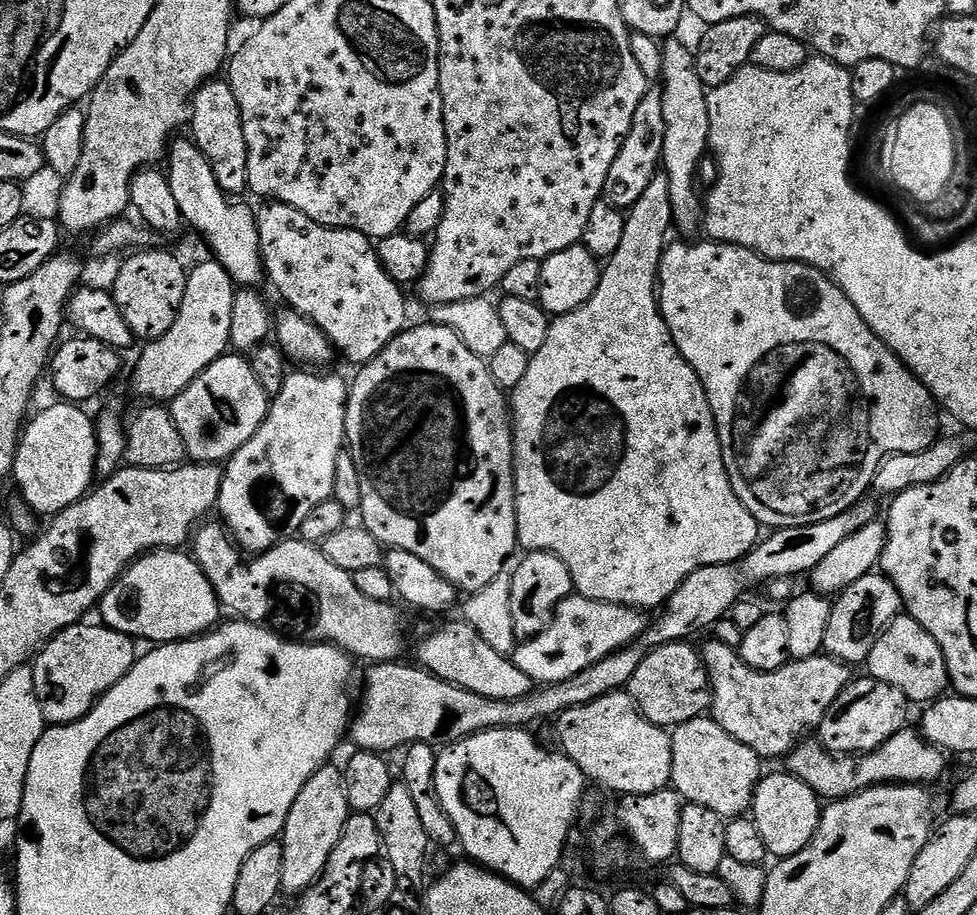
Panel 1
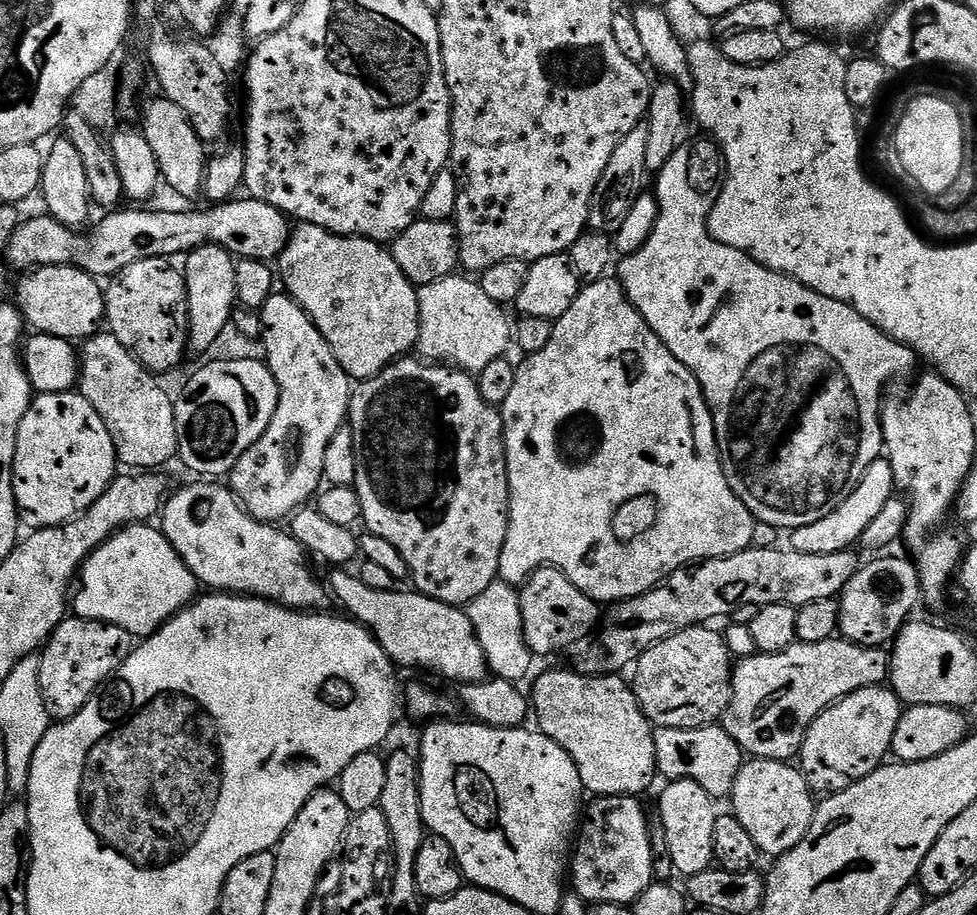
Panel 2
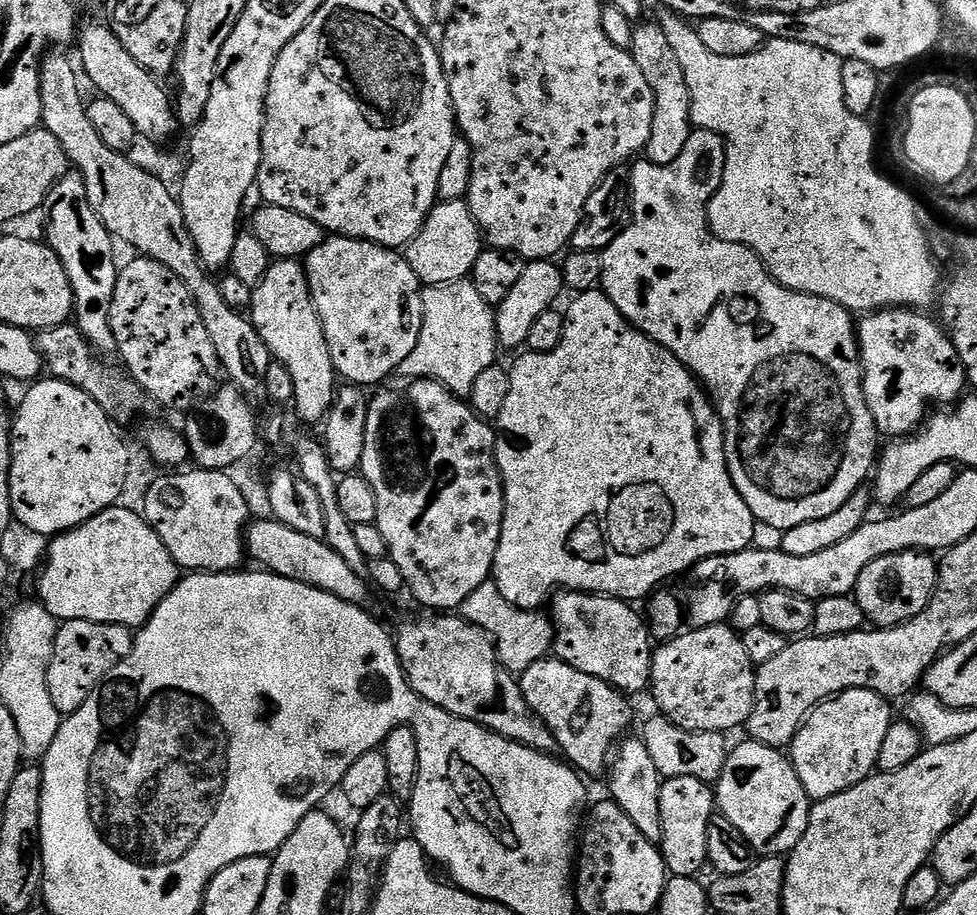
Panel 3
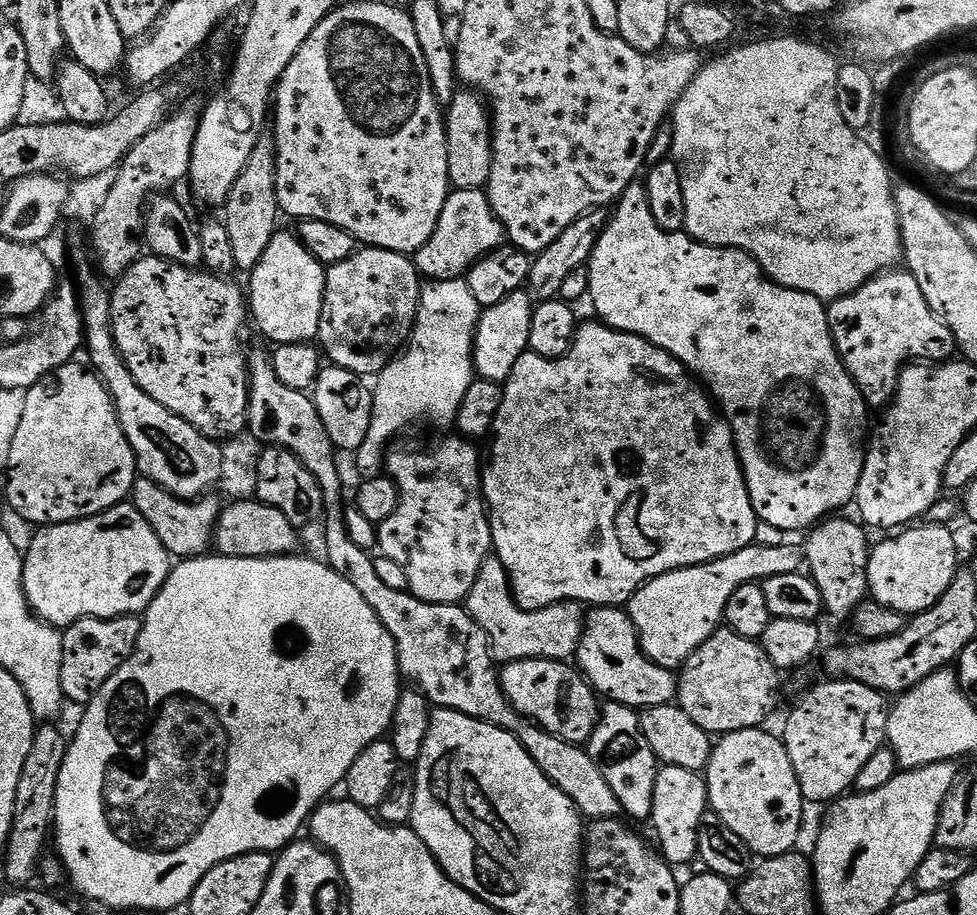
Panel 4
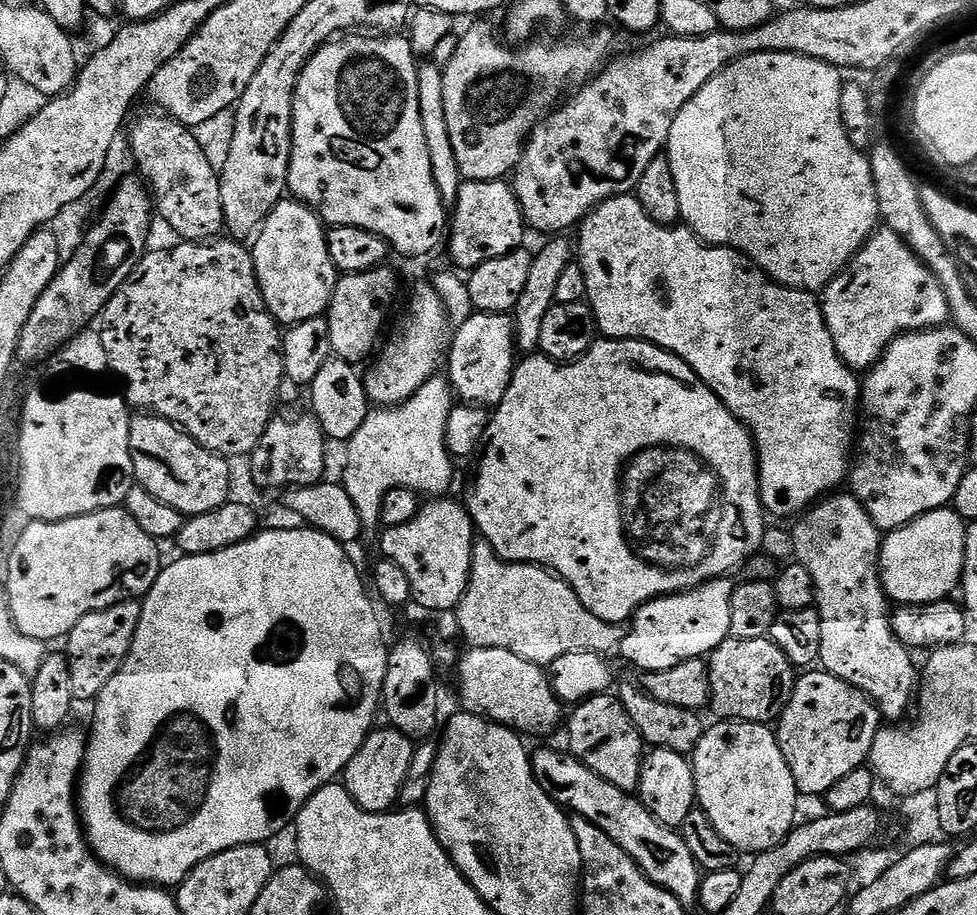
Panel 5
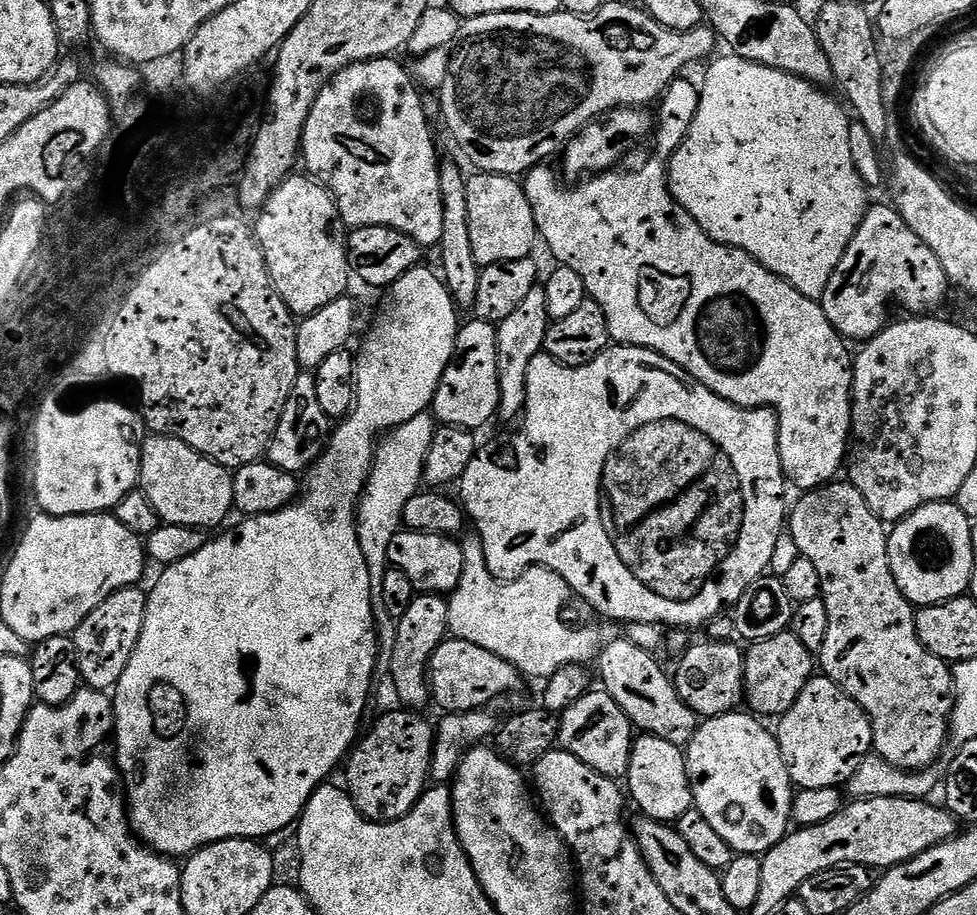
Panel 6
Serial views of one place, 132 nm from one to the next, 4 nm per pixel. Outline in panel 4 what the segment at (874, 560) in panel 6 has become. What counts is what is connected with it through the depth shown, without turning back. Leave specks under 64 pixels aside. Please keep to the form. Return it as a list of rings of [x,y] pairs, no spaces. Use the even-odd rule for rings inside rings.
[[[828,518],[807,533],[808,541],[802,544],[807,571],[822,594],[824,612],[836,620],[847,621],[852,612],[869,595],[868,544],[869,533],[863,523]],[[856,523],[856,524],[855,524]],[[865,532],[865,533],[864,533]],[[809,568],[809,569],[808,569]]]

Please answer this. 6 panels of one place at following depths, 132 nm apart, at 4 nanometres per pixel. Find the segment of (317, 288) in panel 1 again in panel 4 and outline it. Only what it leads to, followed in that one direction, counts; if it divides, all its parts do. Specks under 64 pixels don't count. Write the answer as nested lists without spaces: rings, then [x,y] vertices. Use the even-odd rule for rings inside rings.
[[[361,247],[352,253],[350,258],[346,258],[342,262],[331,265],[325,271],[326,286],[324,287],[324,301],[322,302],[322,318],[320,319],[320,335],[318,337],[319,347],[322,349],[323,355],[328,356],[333,365],[337,368],[345,368],[361,378],[374,378],[384,367],[393,360],[393,358],[407,345],[411,335],[412,328],[416,324],[416,315],[418,314],[418,306],[420,305],[420,290],[422,287],[422,277],[416,271],[415,263],[403,252],[391,252],[385,248]]]

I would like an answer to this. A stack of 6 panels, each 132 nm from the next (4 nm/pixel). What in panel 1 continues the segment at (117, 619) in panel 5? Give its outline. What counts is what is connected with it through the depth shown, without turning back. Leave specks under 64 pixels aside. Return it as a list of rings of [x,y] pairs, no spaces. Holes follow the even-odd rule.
[[[81,622],[64,628],[37,651],[31,665],[34,690],[49,725],[78,722],[135,666],[137,641],[103,623]]]

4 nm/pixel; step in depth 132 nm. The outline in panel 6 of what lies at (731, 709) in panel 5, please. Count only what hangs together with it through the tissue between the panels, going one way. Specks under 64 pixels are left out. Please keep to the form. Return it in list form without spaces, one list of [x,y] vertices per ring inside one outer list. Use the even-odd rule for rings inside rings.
[[[791,630],[778,634],[774,638],[757,640],[749,648],[752,649],[747,649],[744,652],[743,699],[746,704],[748,700],[749,706],[747,705],[747,707],[757,717],[773,716],[773,718],[779,718],[784,715],[786,710],[790,710],[790,706],[794,706],[794,702],[798,698],[798,694],[802,694],[806,682],[812,679],[814,675],[814,669],[812,669],[812,664],[814,668],[814,654],[810,650],[806,650],[806,646],[802,646],[802,642],[798,642],[798,638]]]

